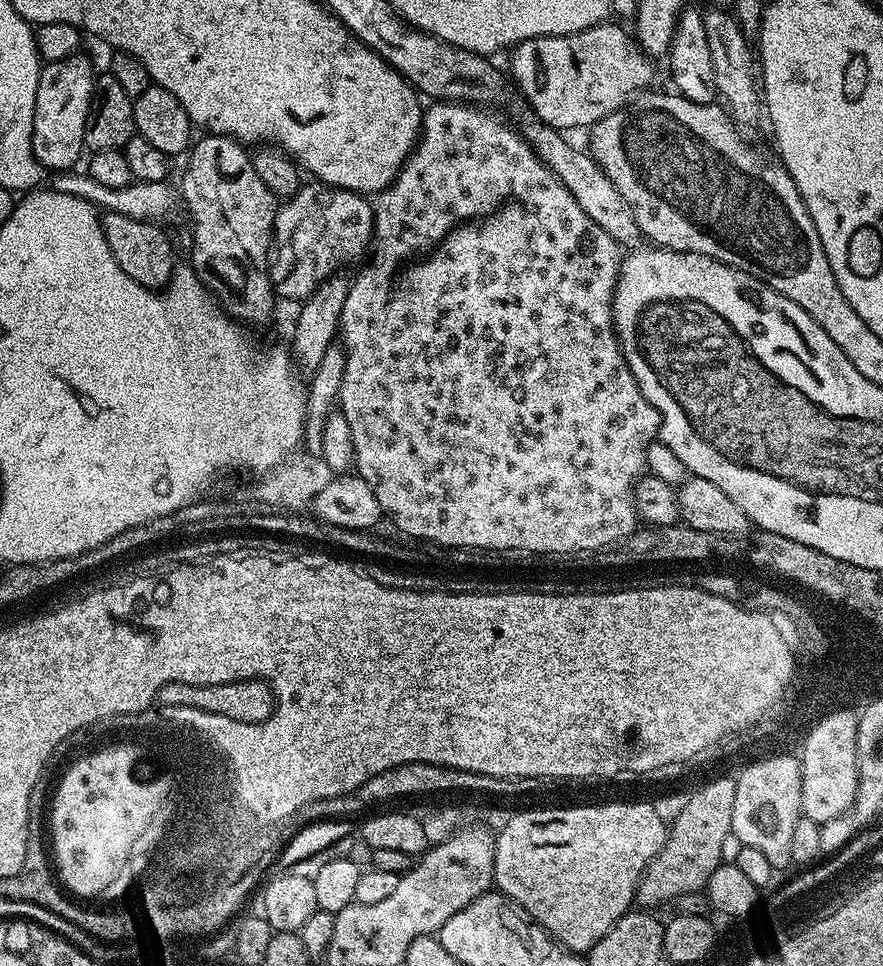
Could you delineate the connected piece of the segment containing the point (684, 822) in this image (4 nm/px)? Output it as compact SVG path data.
M733 777L716 778L683 801L678 816L669 825L664 847L652 859L637 885L637 901L646 908L692 894L707 887L708 880L721 861L722 842L731 832L734 808Z

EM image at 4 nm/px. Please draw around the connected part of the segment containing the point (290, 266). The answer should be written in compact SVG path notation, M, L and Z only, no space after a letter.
M319 182L308 183L277 207L272 237L274 251L270 260L274 267L270 275L274 291L277 297L295 302L307 300L322 281L339 273L343 264L358 259L363 252L365 255L373 243L374 204L367 195Z

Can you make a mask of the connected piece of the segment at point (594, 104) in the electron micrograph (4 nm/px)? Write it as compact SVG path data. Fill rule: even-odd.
M613 22L595 24L585 32L571 32L569 36L539 36L523 40L511 49L512 76L516 79L515 87L519 95L528 101L528 105L551 128L569 130L568 128L591 129L602 118L625 107L632 97L645 91L652 80L652 64L645 52L636 43L631 31L619 28Z

